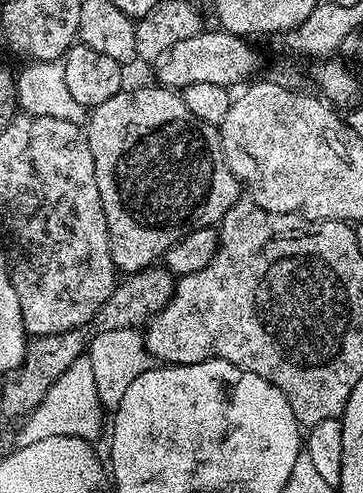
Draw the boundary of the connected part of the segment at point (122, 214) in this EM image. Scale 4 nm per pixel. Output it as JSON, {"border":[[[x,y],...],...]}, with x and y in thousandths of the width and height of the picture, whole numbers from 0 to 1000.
{"border":[[[438,170],[386,174],[377,183],[344,178],[328,191],[303,195],[303,203],[292,203],[292,211],[270,211],[259,217],[237,247],[237,270],[248,292],[248,308],[259,308],[259,357],[270,365],[270,398],[281,406],[281,422],[298,456],[309,525],[322,550],[339,552],[344,558],[372,556],[380,548],[405,548],[410,540],[438,533],[455,521],[460,509],[485,491],[504,487],[518,473],[529,473],[540,465],[562,465],[570,458],[592,460],[614,450],[617,432],[636,418],[653,416],[658,402],[650,400],[661,391],[667,394],[661,371],[650,367],[623,333],[603,262],[567,252],[567,243],[545,243],[545,235],[534,235],[534,227],[523,227],[523,219],[512,219],[504,197],[482,181]]]}

